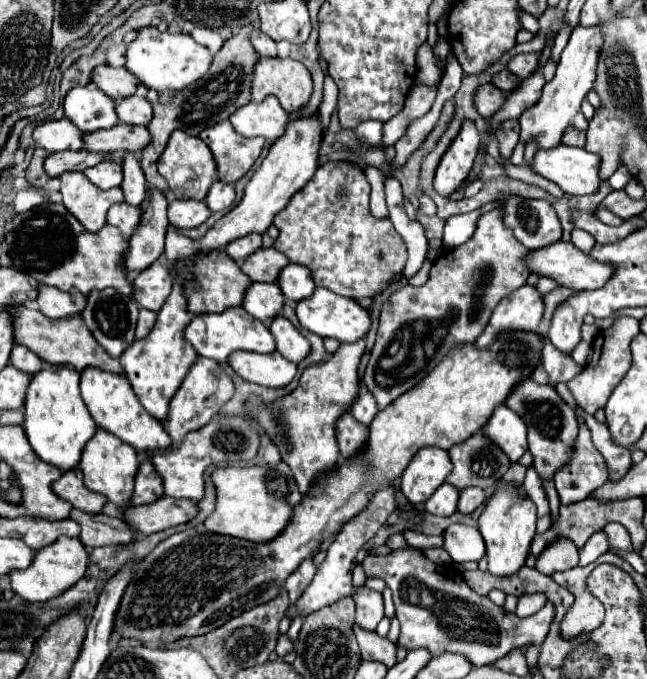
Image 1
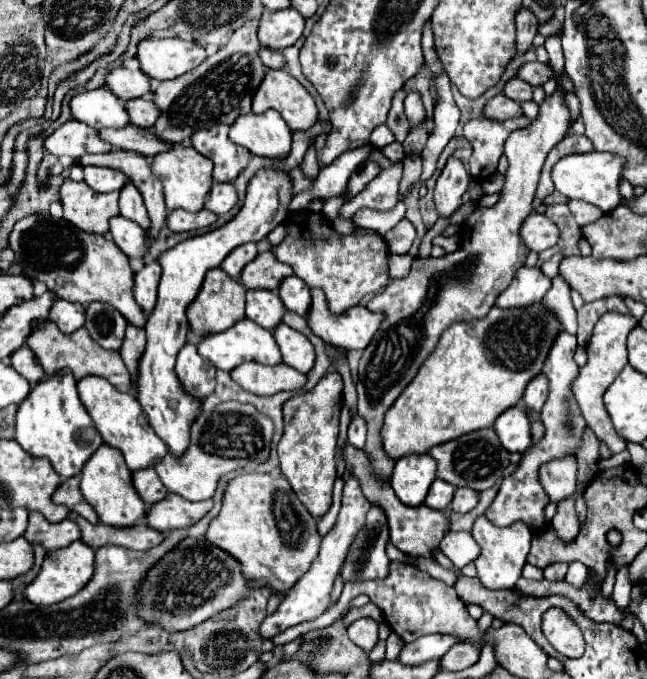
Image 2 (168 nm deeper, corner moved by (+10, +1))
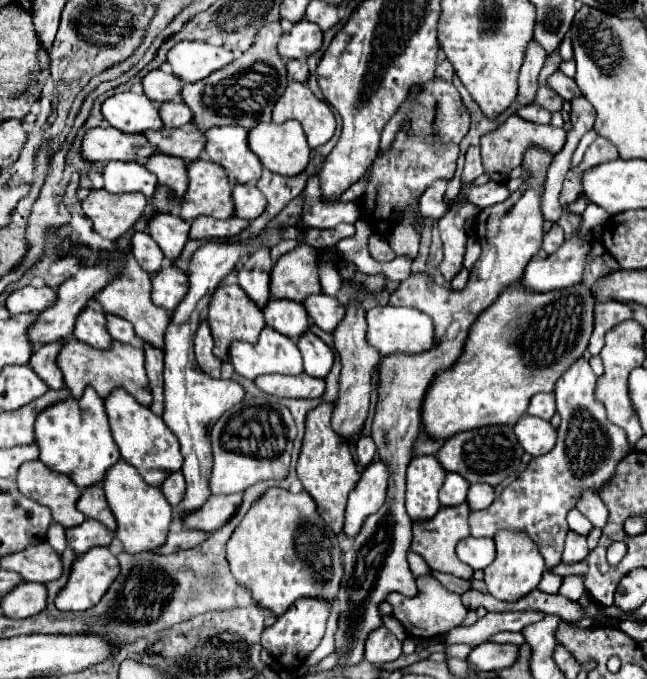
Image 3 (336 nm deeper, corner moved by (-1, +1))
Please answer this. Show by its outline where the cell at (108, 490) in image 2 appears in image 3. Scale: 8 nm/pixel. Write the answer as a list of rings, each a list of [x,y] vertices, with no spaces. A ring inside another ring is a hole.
[[[122,459],[118,461],[118,465],[114,465],[108,471],[102,487],[106,491],[108,505],[118,521],[116,537],[122,541],[126,553],[156,551],[160,545],[164,545],[174,515],[172,515],[172,505],[166,501],[166,497],[160,489],[148,485],[138,475],[138,471],[132,465],[124,465]]]

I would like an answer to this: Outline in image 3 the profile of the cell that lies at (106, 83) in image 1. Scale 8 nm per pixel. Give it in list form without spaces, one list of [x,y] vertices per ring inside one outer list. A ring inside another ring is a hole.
[[[150,71],[144,81],[144,93],[148,97],[152,97],[152,101],[156,103],[164,103],[164,101],[172,101],[176,95],[182,93],[182,85],[180,79],[174,73],[164,73],[164,71]]]

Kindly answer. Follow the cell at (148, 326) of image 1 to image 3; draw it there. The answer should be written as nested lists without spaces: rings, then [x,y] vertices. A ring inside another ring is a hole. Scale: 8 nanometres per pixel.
[[[144,345],[146,353],[146,371],[150,379],[150,389],[152,389],[152,413],[162,417],[164,411],[164,389],[162,389],[162,371],[164,371],[164,353],[160,349],[152,349],[150,345]]]

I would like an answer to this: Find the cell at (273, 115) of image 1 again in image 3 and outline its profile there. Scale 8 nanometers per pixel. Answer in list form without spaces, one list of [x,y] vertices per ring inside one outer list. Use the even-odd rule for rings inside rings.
[[[286,121],[282,125],[260,123],[250,131],[248,141],[264,169],[278,175],[294,177],[310,161],[310,147],[298,121]]]

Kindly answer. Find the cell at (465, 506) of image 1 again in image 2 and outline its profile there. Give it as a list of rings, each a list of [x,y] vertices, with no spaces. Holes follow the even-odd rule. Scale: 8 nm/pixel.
[[[457,489],[455,497],[451,501],[451,509],[457,513],[467,513],[471,511],[479,501],[479,493],[473,489]]]

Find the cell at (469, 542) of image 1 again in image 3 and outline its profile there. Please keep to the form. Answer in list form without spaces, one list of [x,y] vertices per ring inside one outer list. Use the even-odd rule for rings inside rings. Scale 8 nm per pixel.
[[[466,537],[458,543],[456,547],[458,557],[470,565],[472,569],[486,569],[494,557],[496,557],[496,547],[494,547],[494,539],[474,539],[474,537]]]

